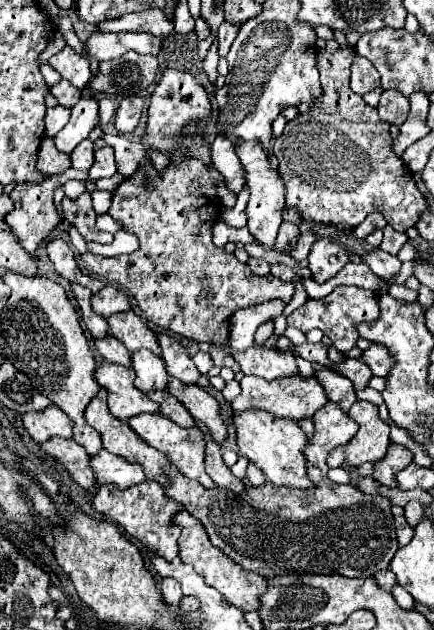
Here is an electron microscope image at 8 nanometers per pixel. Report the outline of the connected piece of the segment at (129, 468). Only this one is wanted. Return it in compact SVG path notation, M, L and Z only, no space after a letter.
M102 449L98 455L94 455L90 463L94 465L98 485L114 483L120 489L126 489L126 487L132 487L132 485L146 481L146 473L144 473L142 465L128 461L120 455L114 455L106 449Z

